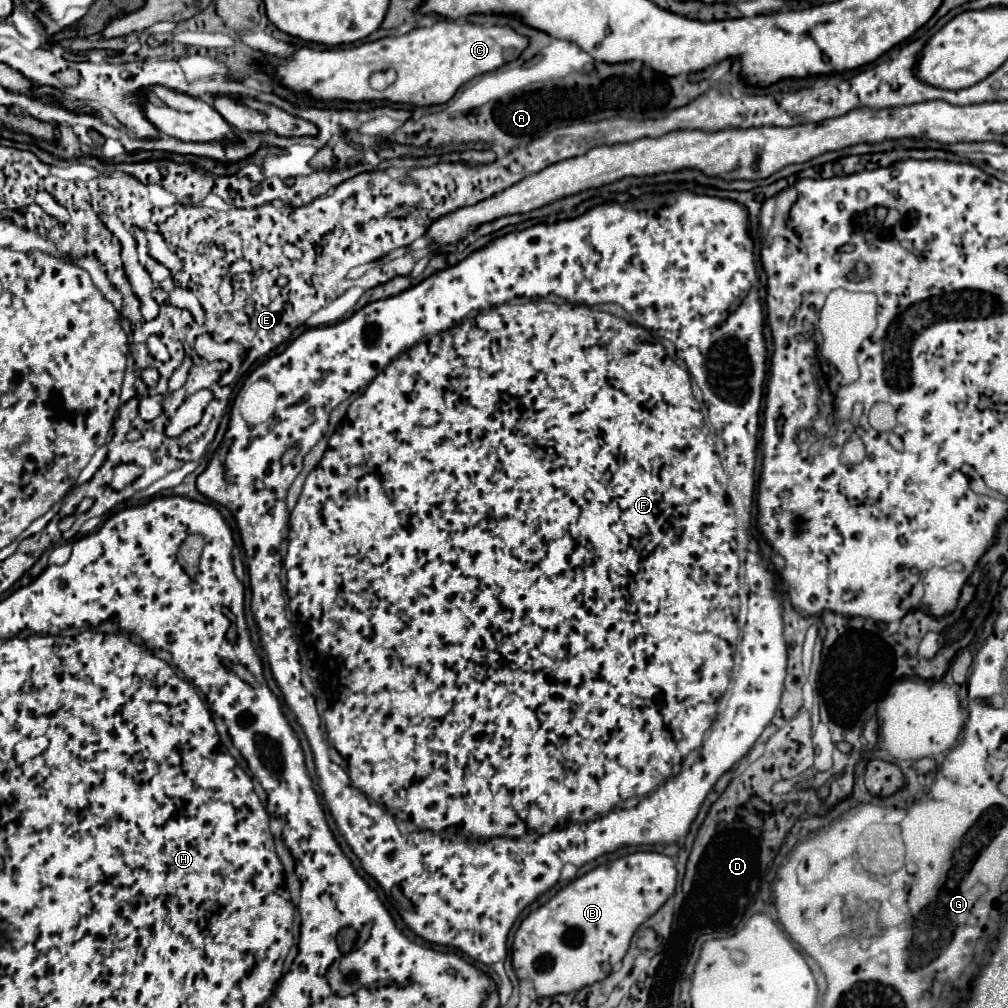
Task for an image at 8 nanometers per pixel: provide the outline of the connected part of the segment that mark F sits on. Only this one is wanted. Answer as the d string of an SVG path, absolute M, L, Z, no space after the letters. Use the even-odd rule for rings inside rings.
M665 192L665 193L662 193L662 194L645 194L645 195L643 195L643 196L640 196L640 197L638 197L638 198L634 198L634 199L631 199L631 200L630 200L630 201L628 201L628 202L626 202L626 203L623 203L623 204L621 204L621 203L620 203L620 202L608 202L608 204L600 204L600 206L594 206L594 208L590 208L590 210L586 210L586 212L584 212L584 214L582 214L582 216L578 216L578 218L570 218L570 220L558 220L558 222L554 222L554 224L536 224L536 226L532 226L532 228L526 228L526 230L514 230L514 232L510 232L510 234L506 234L506 236L500 236L500 238L496 238L496 240L492 240L492 242L488 242L488 244L486 244L486 246L482 246L482 248L480 248L480 250L474 250L474 252L472 252L472 254L470 254L470 256L468 256L468 258L464 258L464 260L462 260L462 262L458 262L458 264L456 264L456 266L450 266L450 268L444 268L444 270L438 270L438 272L434 272L434 274L430 274L430 276L428 276L428 278L424 278L424 280L422 280L422 282L420 282L420 284L416 284L416 286L412 286L412 288L408 288L408 290L404 290L404 292L400 292L400 294L396 294L396 296L390 296L390 298L384 298L384 300L376 300L376 302L370 302L370 304L366 304L366 306L364 306L364 308L360 308L360 310L358 310L358 312L354 312L354 314L352 314L352 316L350 316L350 318L346 318L346 320L340 320L340 322L338 322L338 324L332 324L332 326L318 326L318 328L308 328L308 330L306 330L306 332L304 332L304 334L300 334L300 336L298 336L298 338L296 338L296 340L294 340L294 342L292 342L292 344L288 344L288 348L286 348L286 350L284 350L284 352L280 352L280 354L276 354L276 356L270 356L270 358L268 358L268 360L266 360L266 362L264 362L264 364L260 364L260 366L258 366L258 368L256 368L256 370L254 370L254 372L252 372L252 374L250 374L250 376L248 376L248 380L245 380L245 381L244 381L244 383L243 383L243 386L242 386L242 388L241 388L241 390L240 390L240 391L239 391L239 393L238 393L238 395L237 395L237 396L236 396L236 398L235 398L235 401L234 401L234 406L233 406L233 404L232 404L232 407L231 407L231 414L230 414L230 428L228 428L228 432L226 432L226 436L224 436L224 440L222 440L222 444L220 444L220 448L218 448L218 450L216 450L216 452L214 452L214 456L212 456L212 460L210 460L210 464L208 464L208 468L206 468L206 470L204 470L204 472L202 472L202 474L200 474L200 476L198 476L198 480L196 480L196 486L198 486L198 490L200 490L200 492L202 492L202 494L204 494L204 496L208 496L208 498L210 498L210 500L214 500L214 502L220 502L220 504L222 504L222 506L226 506L226 508L228 508L228 510L230 510L230 512L232 512L232 514L234 514L234 516L236 516L236 522L238 522L238 528L240 528L240 537L241 537L241 543L242 543L242 546L243 546L243 547L242 547L242 548L243 548L243 551L244 551L244 552L246 552L246 555L245 555L245 556L246 556L246 566L247 566L247 568L248 568L248 572L250 572L250 588L251 588L251 591L252 591L252 614L254 614L254 619L255 619L255 622L256 622L256 624L258 624L258 628L260 628L260 640L262 640L262 646L264 646L264 650L266 650L266 656L268 656L268 662L270 662L270 668L272 668L272 674L274 674L274 680L276 680L276 682L278 682L278 686L280 686L280 690L282 690L282 696L284 696L284 702L286 702L286 706L288 706L288 708L290 708L290 710L292 710L292 712L294 712L294 714L296 714L296 718L298 718L298 722L300 722L300 726L302 726L302 728L304 728L304 732L306 732L306 736L308 736L308 742L310 742L310 746L312 746L312 753L313 753L313 756L314 756L314 762L315 762L315 766L316 766L316 772L318 772L318 776L320 776L320 788L322 788L322 792L324 792L324 800L326 800L326 804L328 804L328 808L330 808L330 812L332 812L332 818L334 818L334 820L336 820L336 826L338 826L338 830L340 830L340 832L342 832L342 836L344 836L344 838L346 838L346 842L348 842L348 844L350 844L350 848L352 848L352 850L354 850L354 854L356 854L356 856L358 856L358 858L360 858L360 864L362 864L362 868L364 868L364 870L366 870L366 872L368 872L368 874L370 874L370 876L372 876L372 878L376 878L376 880L378 880L378 884L380 884L380 886L382 886L382 888L394 888L394 886L398 886L398 888L402 888L402 894L404 894L404 896L406 896L406 898L408 898L408 900L410 900L410 902L412 902L412 910L409 910L409 911L408 911L408 910L403 910L403 909L399 909L399 913L400 913L400 915L401 915L401 917L402 917L402 918L404 918L404 922L406 922L406 924L408 924L408 926L410 926L410 928L412 928L412 930L414 930L414 932L416 932L416 934L418 934L418 936L420 936L420 938L424 938L424 940L426 940L426 942L434 942L434 944L442 944L442 946L454 946L454 948L460 948L460 950L462 950L462 952L464 952L464 954L468 954L468 956L470 956L470 958L472 958L472 960L476 960L476 962L482 962L482 964L486 964L486 966L492 966L492 964L496 964L496 962L502 962L502 960L505 960L505 958L506 958L506 956L507 956L507 954L508 954L508 951L507 951L507 943L506 943L506 942L507 942L507 938L508 938L508 932L510 932L510 928L512 928L512 924L514 924L514 920L516 920L516 918L518 918L518 914L520 914L520 912L522 912L522 910L524 910L524 908L526 908L526 906L528 906L528 904L530 904L530 902L534 902L534 900L536 900L536 898L538 898L538 896L540 896L540 894L544 894L544 892L546 892L546 890L550 890L550 888L552 888L552 886L554 886L554 884L556 884L556 882L558 882L558 876L560 876L560 868L562 868L562 866L564 866L564 864L568 864L568 862L570 862L570 864L576 864L576 866L582 866L582 864L586 864L586 862L590 862L590 860L594 860L594 858L598 858L598 856L602 856L602 854L606 854L606 852L612 852L612 850L616 850L616 848L620 848L620 846L626 846L626 844L632 844L632 846L638 846L638 844L658 844L658 842L660 842L660 844L672 844L672 842L676 842L676 838L680 838L680 836L684 836L684 834L688 834L688 828L690 828L690 822L692 822L692 820L694 820L694 818L696 818L696 814L698 814L698 808L700 808L700 804L702 804L702 800L704 800L704 798L706 798L706 794L708 794L708 792L710 792L710 790L712 790L712 786L714 786L714 784L716 784L716 780L718 780L718 778L720 778L720 776L722 776L722 774L724 774L724 772L726 772L726 770L730 770L730 768L732 768L732 766L734 766L734 764L736 764L736 762L738 762L738 760L740 760L740 758L742 758L742 756L744 756L744 754L746 754L746 752L748 752L748 750L750 750L750 748L752 748L752 746L754 746L754 742L756 742L756 740L758 740L758 736L760 736L760 734L762 734L762 730L764 730L764 728L766 728L766 726L768 726L768 722L770 722L770 720L772 720L772 718L774 718L774 714L776 714L776 710L778 710L778 704L780 704L780 696L782 696L782 686L784 686L784 676L786 676L786 654L788 654L788 648L786 648L786 640L784 640L784 624L782 624L782 600L780 600L780 598L778 598L778 594L776 594L776 590L774 590L774 584L775 584L775 574L774 574L774 572L772 572L772 571L770 571L770 570L766 570L766 568L764 568L764 562L762 562L762 554L761 554L761 553L760 553L760 550L759 550L759 545L758 545L758 541L757 541L757 540L756 540L756 539L755 539L755 538L754 538L754 537L753 537L753 536L752 536L752 535L751 535L751 533L750 533L750 527L751 527L751 525L752 525L752 521L751 521L751 520L752 520L752 516L751 516L751 510L752 510L752 507L753 507L753 496L754 496L754 488L755 488L755 485L754 485L754 483L755 483L755 482L756 482L756 481L755 481L755 474L754 474L754 471L755 471L755 464L756 464L756 446L758 446L758 428L760 428L760 402L762 402L762 386L764 386L764 378L766 378L766 344L764 344L764 312L762 312L762 304L760 304L760 294L758 294L758 274L756 274L756 260L754 260L754 240L752 240L752 238L750 238L750 218L748 218L748 210L746 210L746 206L742 206L742 204L740 204L740 202L736 202L736 200L730 200L730 198L718 198L718 196L708 196L708 194L692 194L692 192ZM548 296L560 296L560 298L562 298L562 300L564 300L564 302L560 302L560 304L554 304L554 302L548 302L548 300L540 300L540 298L548 298ZM606 302L616 302L616 304L620 304L620 306L622 306L622 308L624 308L624 310L626 310L626 312L628 312L628 314L630 314L630 318L632 318L632 322L626 322L626 320L622 320L622 318L618 318L618 316L612 316L612 314L608 314L608 312L600 312L600 310L592 310L592 308L590 308L590 306L598 306L598 304L606 304ZM702 409L706 409L706 410L708 410L708 416L704 416L704 414L702 414ZM294 446L298 446L298 454L296 454L296 458L294 458L294 460L292 460L292 462L290 462L290 464L288 464L288 466L282 466L282 454L284 454L284 452L286 452L286 450L288 450L288 448L294 448ZM288 511L289 511L289 512L291 512L291 511L292 511L292 516L290 516L290 544L288 544L288 545L287 545L287 544L286 544L286 543L285 543L285 544L284 544L284 545L280 545L280 544L282 544L282 540L284 540L284 538L286 538L286 536L288 536ZM282 557L283 557L283 558L284 558L284 566L286 566L286 570L288 570L288 586L286 586L286 588L288 588L288 596L290 596L290 614L292 614L292 608L294 608L294 610L296 610L296 606L298 606L298 610L306 610L306 620L304 620L304 622L306 622L306 636L308 636L308 632L316 632L316 628L318 628L318 632L330 632L330 652L336 652L336 660L328 660L328 654L326 654L326 652L324 652L324 650L322 650L322 648L310 648L310 644L308 644L308 642L304 642L304 640L302 640L302 648L300 648L300 646L298 646L298 642L296 642L296 638L294 638L294 622L292 622L292 616L290 616L290 622L288 622L288 618L286 618L286 600L284 600L284 594L282 594L282 582L280 582L280 572L282 572ZM282 654L288 654L288 658L290 658L290 654L292 654L292 658L294 658L294 660L282 660ZM300 660L308 660L308 664L310 664L310 668L308 668L308 674L310 674L310 678L312 678L312 684L314 684L314 688L310 688L310 692L308 692L308 690L306 690L306 688L304 688L304 686L302 686L302 680L300 680ZM326 660L328 660L328 662L342 662L342 684L344 684L344 688L342 688L342 694L340 694L340 688L338 688L338 684L336 684L336 682L340 682L340 674L336 674L336 676L334 676L334 672L326 672ZM316 702L318 702L318 704L320 704L320 706L322 706L322 708L324 708L324 710L322 710L322 712L320 712L320 714L324 714L324 712L326 712L326 714L324 714L324 724L326 724L326 732L328 732L328 738L326 738L326 736L324 736L324 730L322 730L322 720L320 720L320 716L318 716L318 710L316 710ZM330 746L332 746L332 748L334 748L334 750L336 750L336 752L338 752L338 754L340 754L340 756L342 756L342 760L344 760L344 766L340 766L340 764L336 764L336 762L334 762L334 760L332 760L332 758L330 758ZM632 796L636 796L636 798L640 798L640 802L638 802L638 804L636 804L636 806L634 806L634 808L614 808L614 806L618 806L618 804L620 804L620 802L622 802L622 800L628 800L628 798L632 798ZM395 818L400 818L400 820L407 820L407 826L408 826L408 827L407 827L407 828L408 828L408 831L406 831L406 832L404 832L404 830L403 830L403 829L401 829L401 827L400 827L400 826L399 826L399 827L398 827L398 822L397 822L397 821L396 821L396 819L395 819Z

